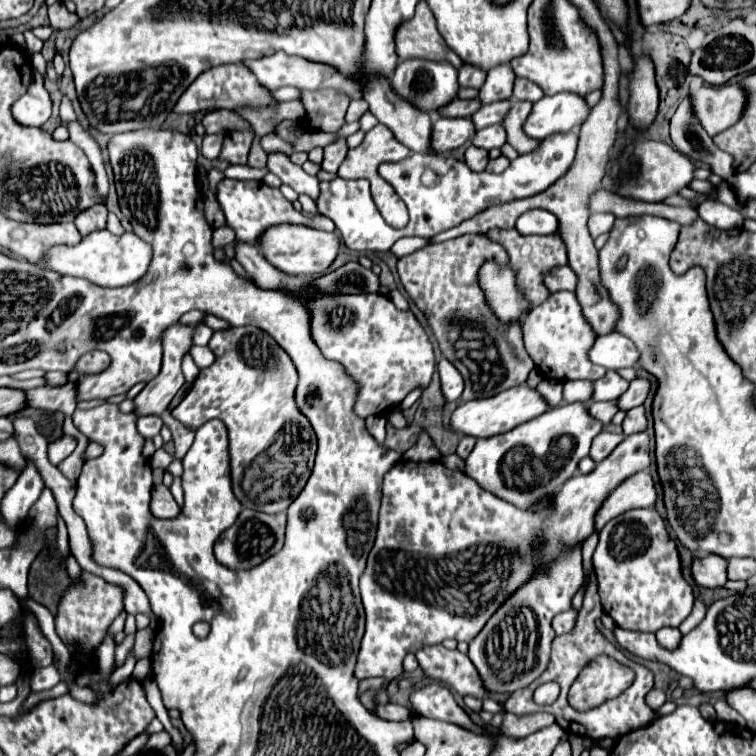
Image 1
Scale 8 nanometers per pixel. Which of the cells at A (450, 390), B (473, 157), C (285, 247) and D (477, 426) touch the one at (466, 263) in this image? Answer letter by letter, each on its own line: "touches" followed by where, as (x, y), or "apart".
A: touches (459, 373)
B: apart
C: apart
D: touches (493, 395)

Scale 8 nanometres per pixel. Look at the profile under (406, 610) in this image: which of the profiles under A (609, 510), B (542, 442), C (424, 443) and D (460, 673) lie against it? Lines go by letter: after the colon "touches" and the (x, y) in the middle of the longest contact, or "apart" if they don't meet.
A: touches (612, 491)
B: touches (493, 493)
C: touches (419, 461)
D: touches (427, 645)

